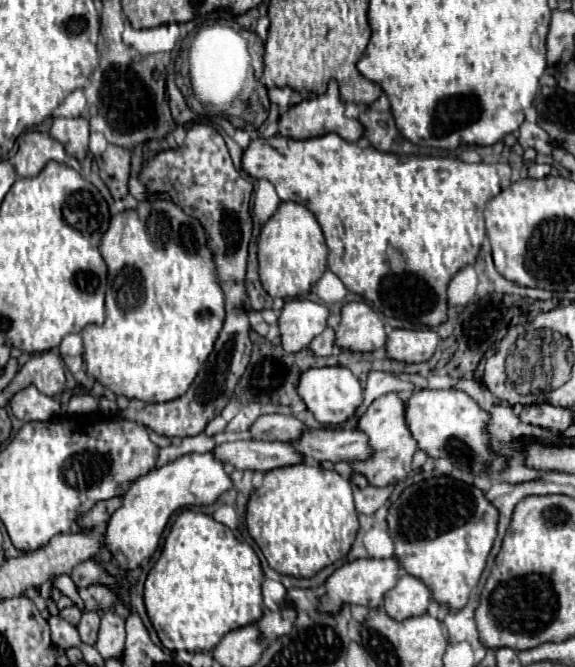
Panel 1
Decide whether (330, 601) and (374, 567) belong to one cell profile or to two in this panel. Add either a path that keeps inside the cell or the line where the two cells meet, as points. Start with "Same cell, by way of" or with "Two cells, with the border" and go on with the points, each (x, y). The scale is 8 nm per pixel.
Same cell, by way of (342, 576)

